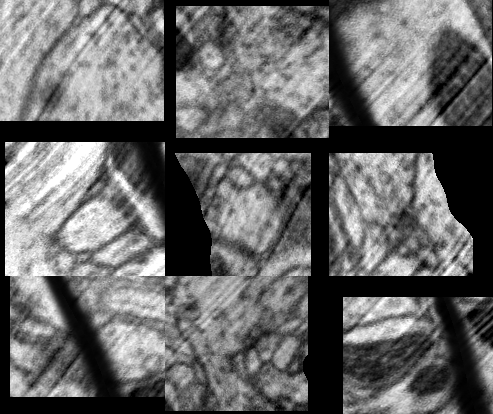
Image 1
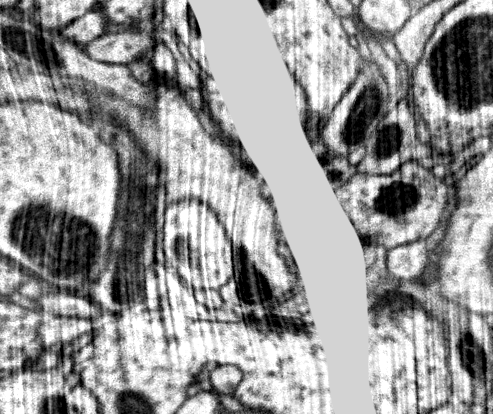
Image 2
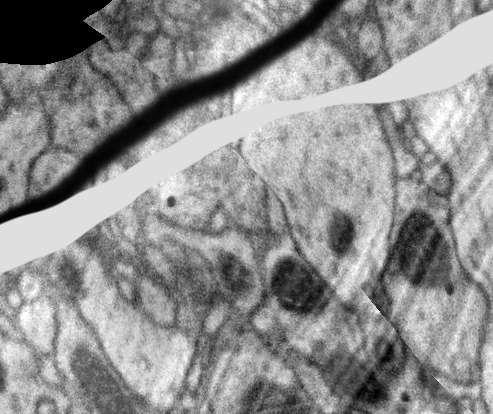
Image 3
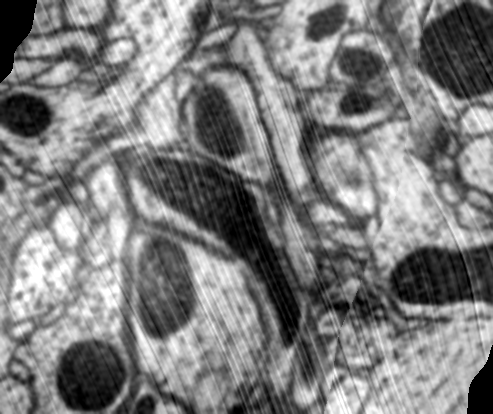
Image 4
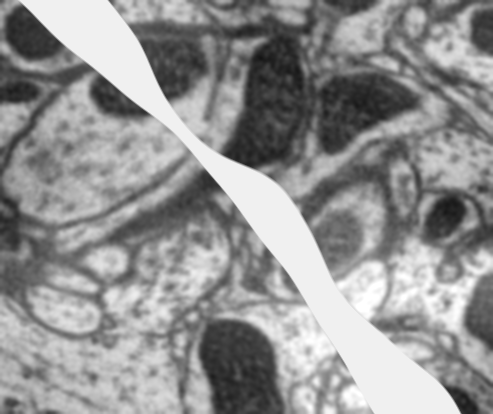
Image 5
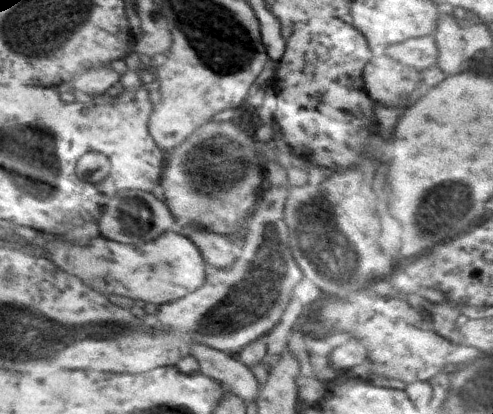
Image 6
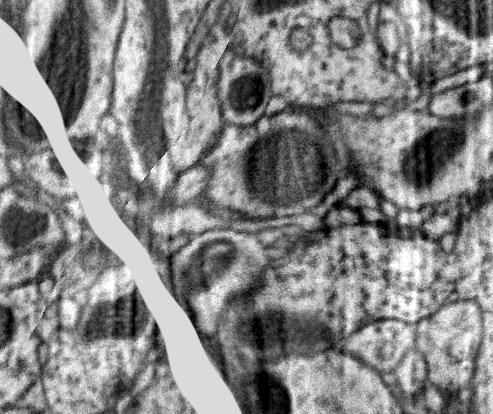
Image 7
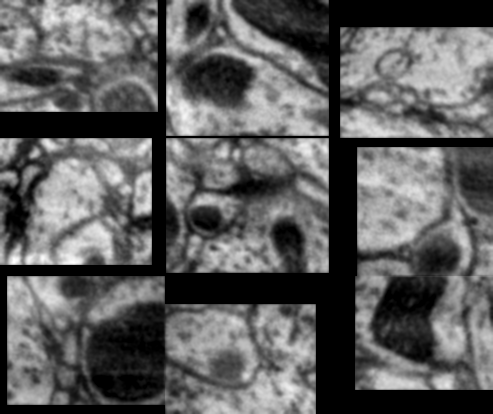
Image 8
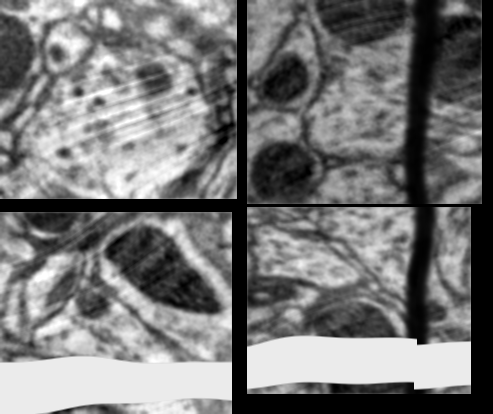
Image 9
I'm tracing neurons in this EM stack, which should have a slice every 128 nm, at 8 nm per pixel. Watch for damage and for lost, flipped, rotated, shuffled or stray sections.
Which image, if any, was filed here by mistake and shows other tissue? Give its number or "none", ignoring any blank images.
3

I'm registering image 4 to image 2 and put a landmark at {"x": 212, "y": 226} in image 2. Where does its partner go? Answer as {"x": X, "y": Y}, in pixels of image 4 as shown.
{"x": 253, "y": 123}

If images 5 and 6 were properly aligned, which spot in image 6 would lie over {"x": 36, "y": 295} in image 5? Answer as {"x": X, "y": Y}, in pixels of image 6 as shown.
{"x": 417, "y": 24}

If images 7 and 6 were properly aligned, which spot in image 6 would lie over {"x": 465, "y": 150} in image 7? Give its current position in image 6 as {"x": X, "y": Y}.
{"x": 214, "y": 5}

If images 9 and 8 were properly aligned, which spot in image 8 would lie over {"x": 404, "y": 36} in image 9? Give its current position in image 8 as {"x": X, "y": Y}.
{"x": 12, "y": 335}

